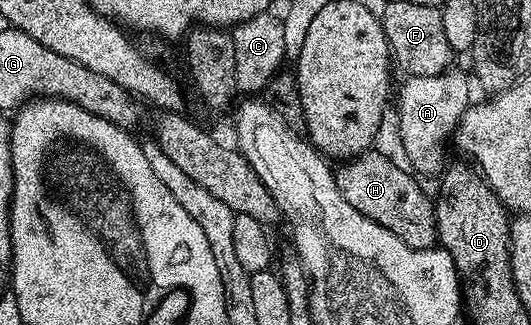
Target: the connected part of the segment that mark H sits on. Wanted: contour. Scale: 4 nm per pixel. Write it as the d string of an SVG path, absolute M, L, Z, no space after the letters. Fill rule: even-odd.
M372 148L366 154L344 161L340 165L343 167L335 170L337 188L361 216L369 216L369 220L381 224L381 228L389 228L389 232L393 232L397 240L405 240L409 248L432 249L439 241L434 201L427 199L426 192L402 165L399 167L393 159L377 151Z

